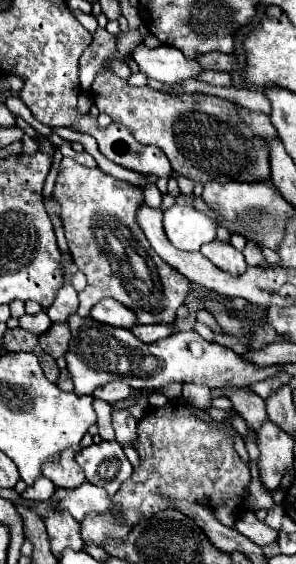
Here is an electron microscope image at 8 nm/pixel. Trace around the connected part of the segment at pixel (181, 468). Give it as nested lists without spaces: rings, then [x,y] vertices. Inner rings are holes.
[[[173,400],[173,404],[155,408],[143,420],[139,420],[137,432],[141,466],[135,468],[133,476],[121,484],[115,498],[105,496],[103,488],[97,488],[89,482],[75,490],[57,488],[49,500],[35,502],[35,512],[41,516],[41,520],[45,520],[53,510],[67,510],[77,522],[81,522],[89,512],[103,512],[115,504],[121,506],[125,522],[133,526],[141,518],[149,518],[159,510],[173,508],[171,502],[163,498],[173,496],[205,504],[221,524],[235,526],[237,516],[245,512],[245,508],[241,508],[241,492],[249,484],[251,472],[235,452],[233,440],[221,428],[215,428],[207,420],[195,416],[183,402]]]

